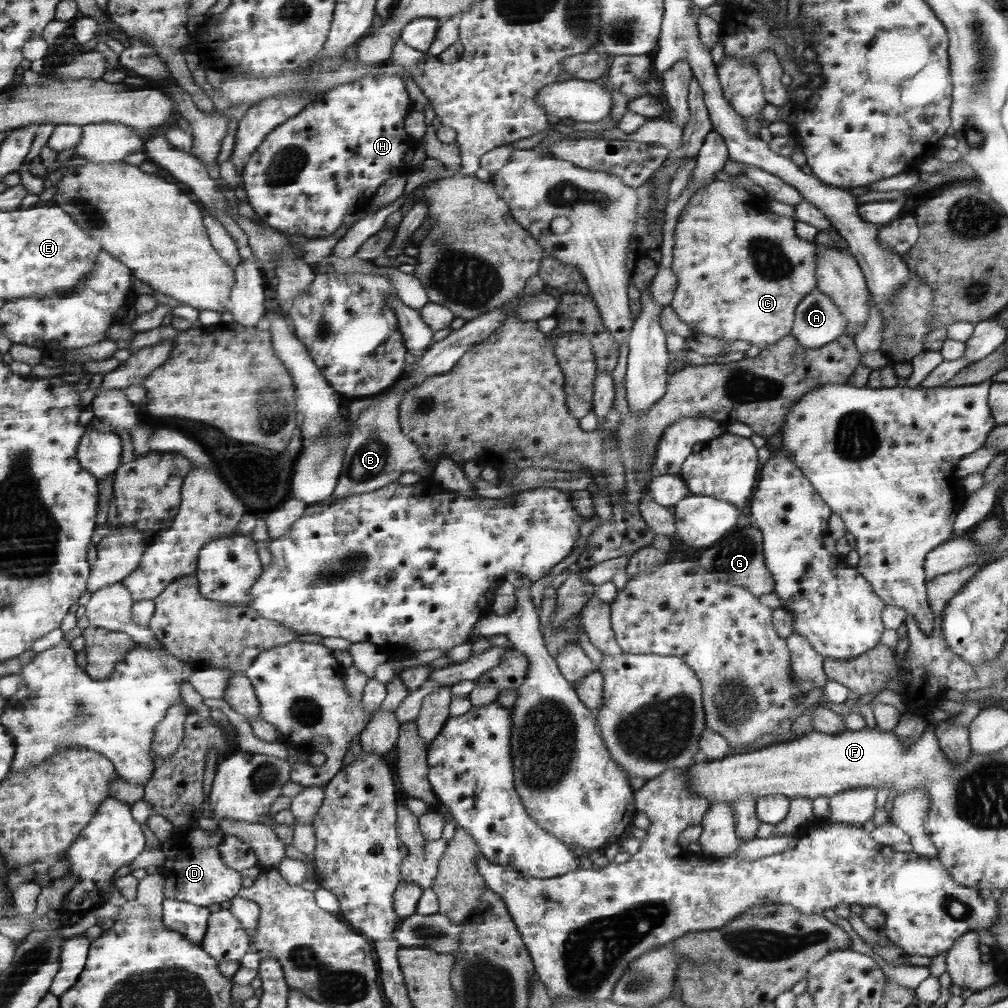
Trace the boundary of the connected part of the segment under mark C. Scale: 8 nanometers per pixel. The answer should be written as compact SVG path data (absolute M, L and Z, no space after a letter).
M713 181L699 187L679 212L673 229L673 246L671 249L670 269L677 279L676 289L669 306L675 314L689 327L692 334L703 333L713 338L723 339L727 342L745 340L750 346L765 349L775 344L779 339L790 334L792 320L795 316L796 306L805 295L816 288L816 260L818 259L818 246L814 241L800 239L795 234L794 218L777 216L769 211L762 198L750 195L745 189L730 181Z

